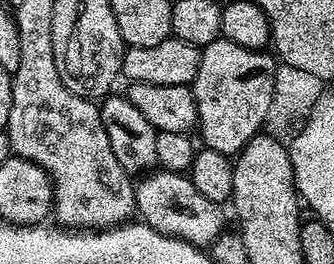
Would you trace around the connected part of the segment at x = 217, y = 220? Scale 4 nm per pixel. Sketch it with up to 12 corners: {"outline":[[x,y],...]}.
{"outline":[[177,171],[135,183],[138,218],[206,248],[225,230],[220,204]]}

